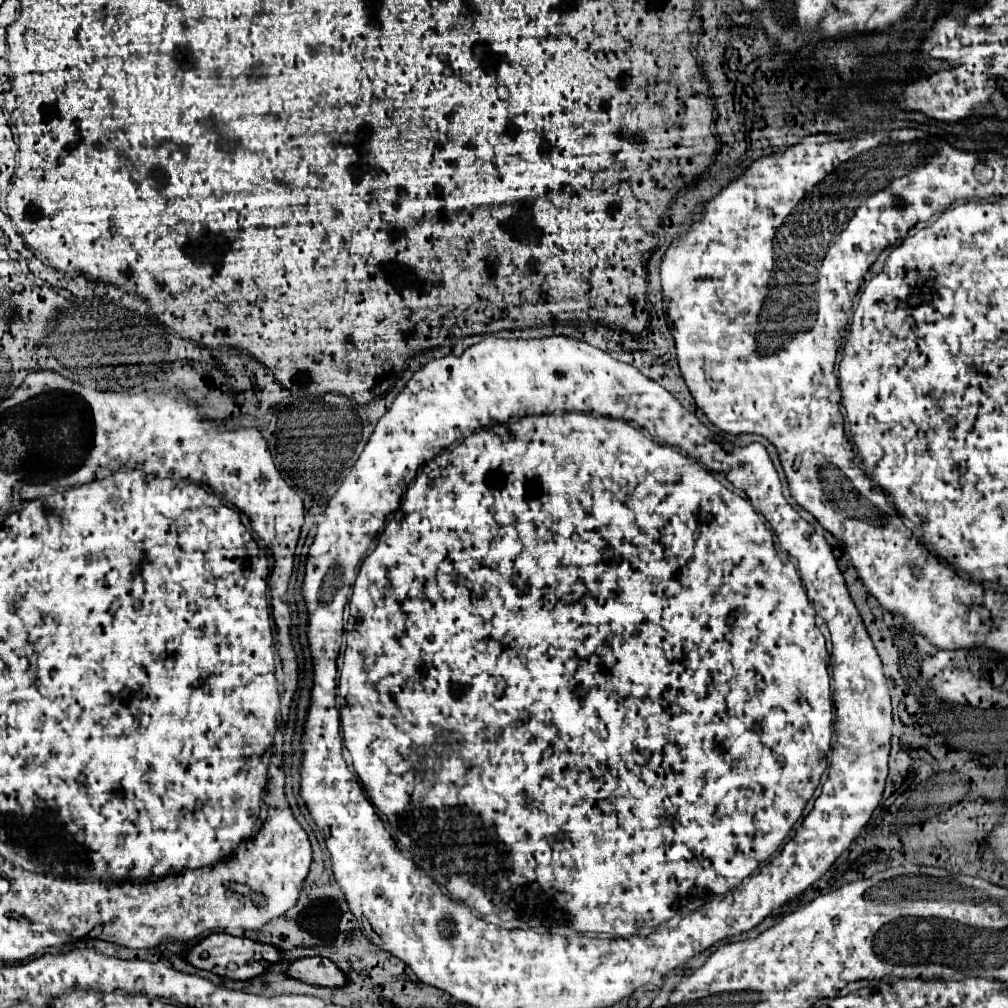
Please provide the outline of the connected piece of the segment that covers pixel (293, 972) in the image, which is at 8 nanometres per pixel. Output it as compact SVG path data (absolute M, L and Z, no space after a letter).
M301 957L293 961L287 967L287 977L317 985L317 987L341 987L345 985L345 975L343 971L333 965L333 961L323 959L323 957Z

